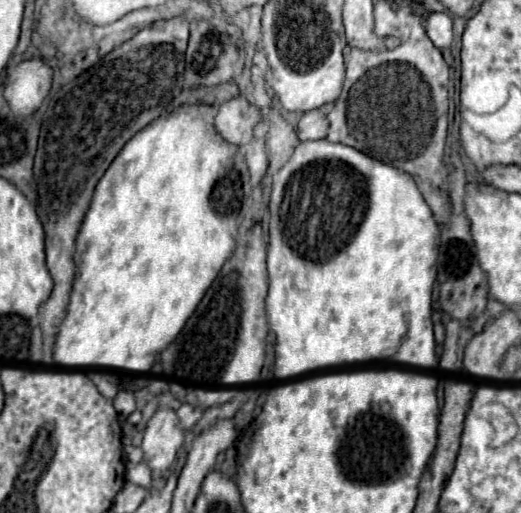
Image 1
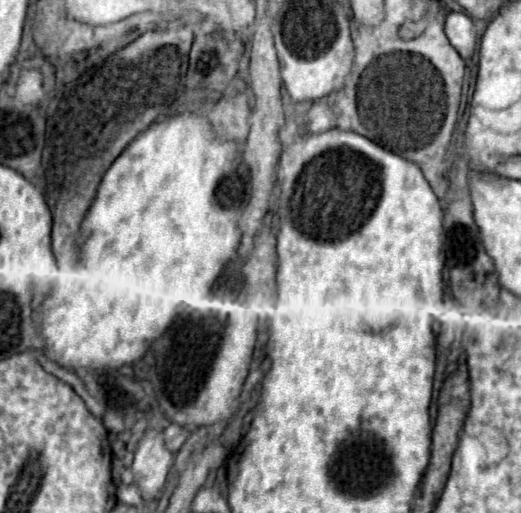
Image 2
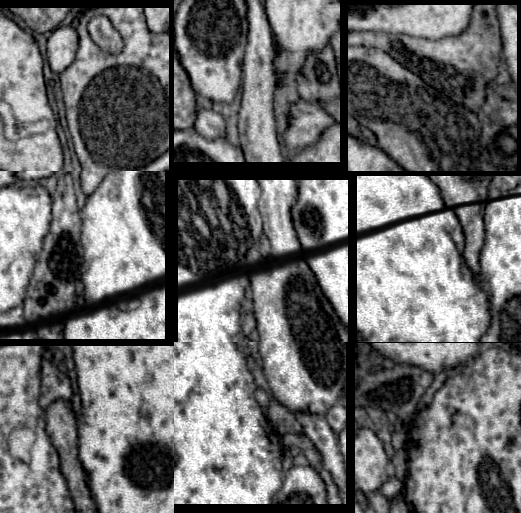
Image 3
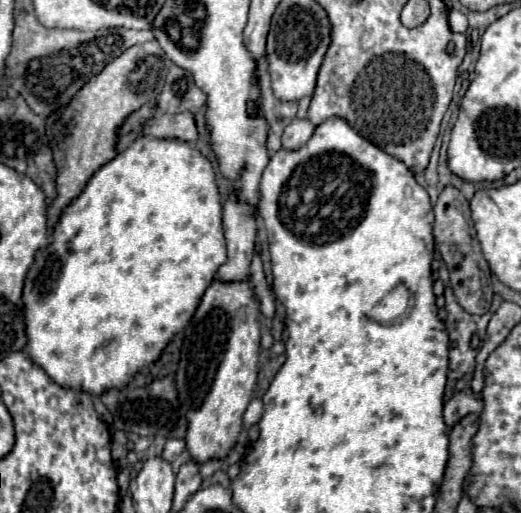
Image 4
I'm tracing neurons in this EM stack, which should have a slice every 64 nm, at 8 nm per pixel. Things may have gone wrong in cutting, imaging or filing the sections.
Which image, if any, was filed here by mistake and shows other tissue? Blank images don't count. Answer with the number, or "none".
none

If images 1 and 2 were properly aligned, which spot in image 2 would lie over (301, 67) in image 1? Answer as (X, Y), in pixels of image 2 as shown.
(308, 53)

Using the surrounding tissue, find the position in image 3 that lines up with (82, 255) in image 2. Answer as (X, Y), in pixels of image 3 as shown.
(453, 251)

